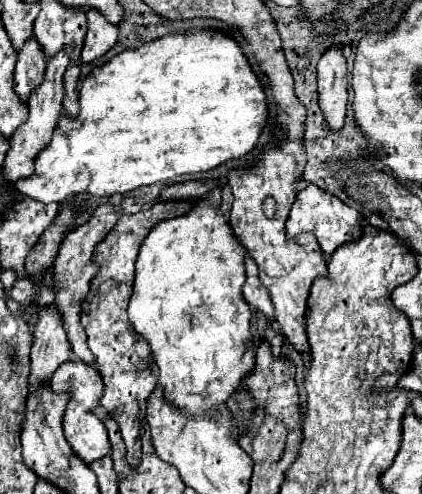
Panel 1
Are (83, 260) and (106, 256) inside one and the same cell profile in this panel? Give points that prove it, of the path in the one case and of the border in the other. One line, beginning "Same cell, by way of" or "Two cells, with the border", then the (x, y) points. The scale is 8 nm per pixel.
Two cells, with the border (92, 291), (89, 288), (90, 281), (98, 274), (98, 263), (94, 259), (96, 245), (105, 239), (105, 236), (114, 228), (119, 219)

